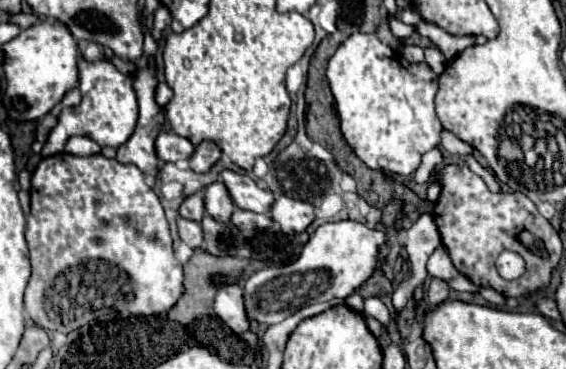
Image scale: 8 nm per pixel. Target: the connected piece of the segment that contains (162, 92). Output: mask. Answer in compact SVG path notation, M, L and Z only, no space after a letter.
M159 82L159 84L157 84L157 88L155 88L155 96L157 96L157 98L155 98L155 100L157 100L157 104L159 104L161 108L171 100L171 94L173 94L173 92L171 92L171 88L169 88L165 82Z

